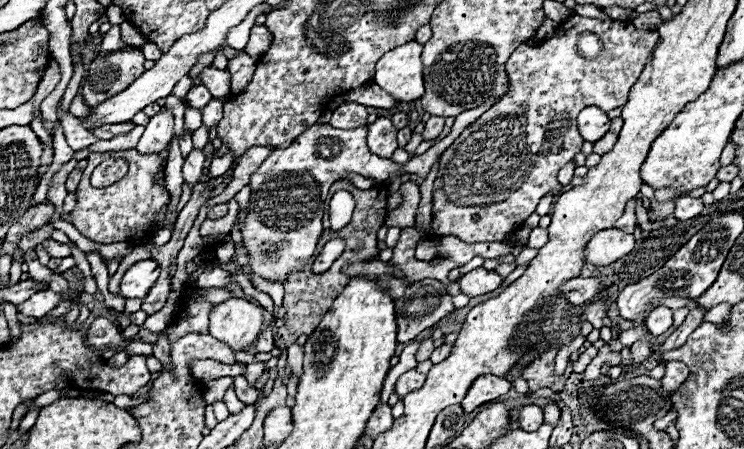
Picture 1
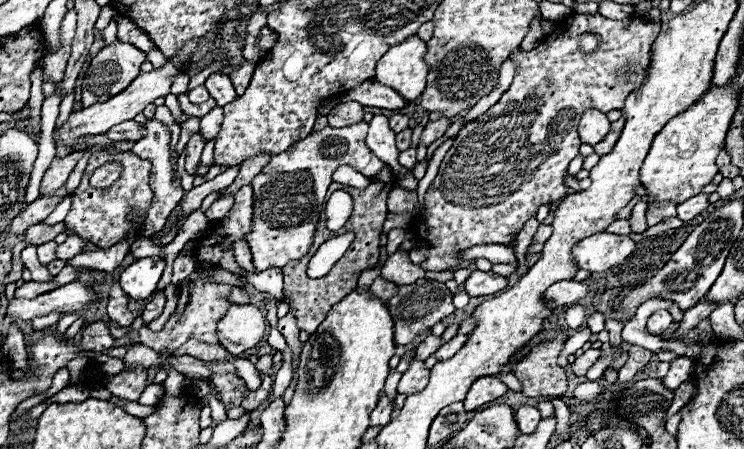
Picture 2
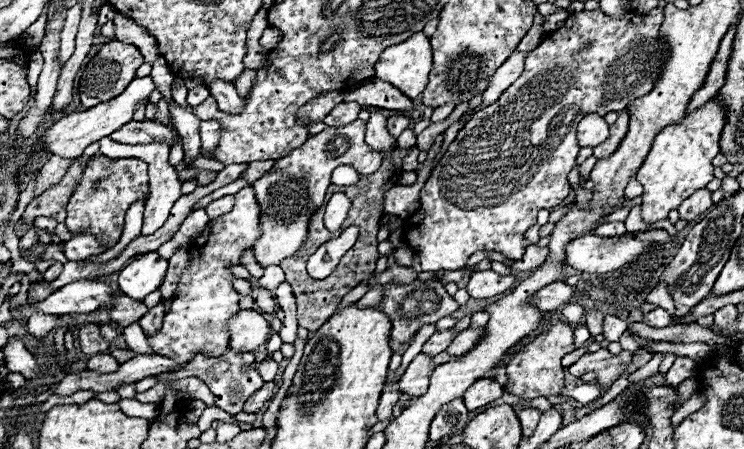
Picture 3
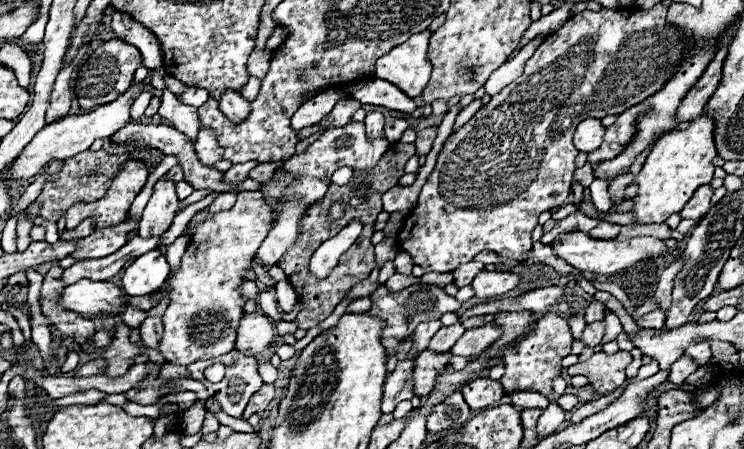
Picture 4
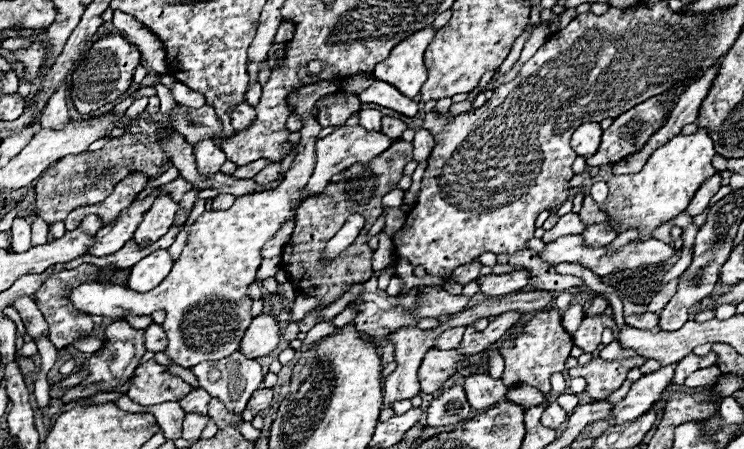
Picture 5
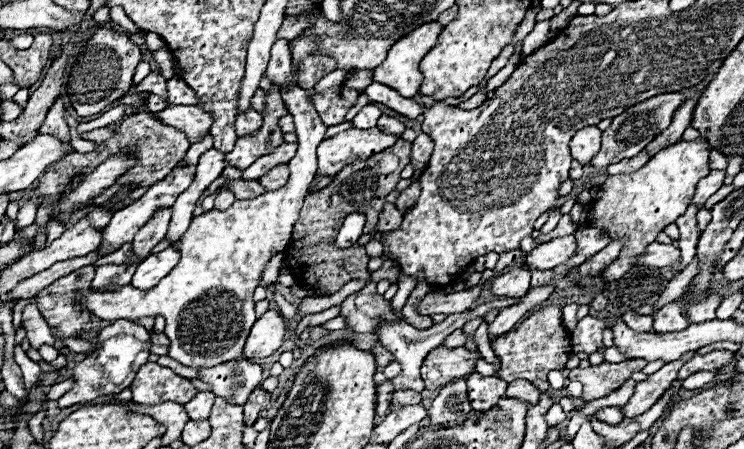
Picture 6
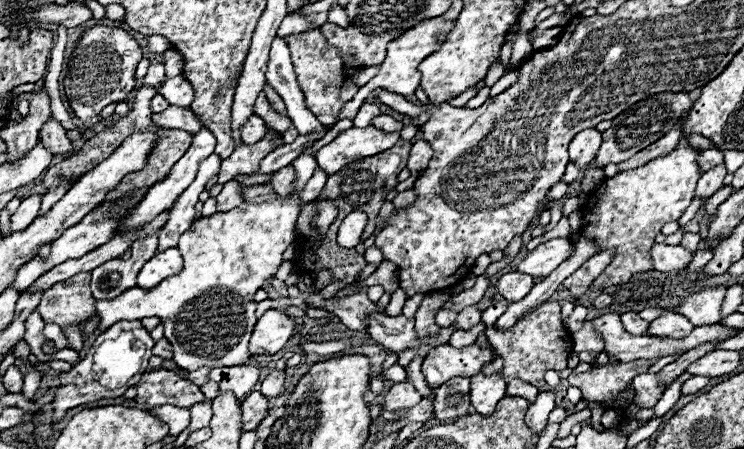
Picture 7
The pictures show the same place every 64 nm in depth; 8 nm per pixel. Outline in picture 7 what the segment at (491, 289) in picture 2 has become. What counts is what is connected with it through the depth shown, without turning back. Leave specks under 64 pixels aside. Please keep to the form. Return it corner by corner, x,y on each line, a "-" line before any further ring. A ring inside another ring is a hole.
508,272
498,280
498,292
508,300
508,302
520,302
534,286
534,280
526,274
518,272

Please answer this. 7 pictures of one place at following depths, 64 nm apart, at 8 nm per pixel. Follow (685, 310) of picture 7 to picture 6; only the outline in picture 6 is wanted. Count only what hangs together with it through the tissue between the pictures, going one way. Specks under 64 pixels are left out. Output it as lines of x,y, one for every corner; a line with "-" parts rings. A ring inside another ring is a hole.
706,294
700,300
692,302
686,308
686,316
688,316
689,322
694,324
715,319
716,310
718,310
720,302
722,302
722,296
720,294

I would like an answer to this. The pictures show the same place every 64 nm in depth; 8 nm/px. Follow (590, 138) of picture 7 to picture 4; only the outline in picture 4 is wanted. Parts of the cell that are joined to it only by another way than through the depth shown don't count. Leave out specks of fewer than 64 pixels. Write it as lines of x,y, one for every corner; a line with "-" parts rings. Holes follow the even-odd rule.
586,118
584,122
578,124
578,128
574,132
574,146
580,152
590,154
590,152
594,152
594,148
598,148
598,144
602,144
604,132
606,132
606,128
602,126
600,120

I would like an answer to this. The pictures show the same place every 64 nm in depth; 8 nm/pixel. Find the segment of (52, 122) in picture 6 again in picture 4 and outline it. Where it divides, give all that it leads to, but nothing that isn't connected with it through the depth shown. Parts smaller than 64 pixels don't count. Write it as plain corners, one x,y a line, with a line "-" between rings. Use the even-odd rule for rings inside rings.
88,44
82,46
78,56
74,58
74,62
70,66
62,68
62,72
58,74
58,78
54,82
54,90
50,94
50,104
48,104
48,110
46,110
46,124
58,122
68,114
68,110
70,110
70,78
72,78
72,72
78,68
86,50
88,50

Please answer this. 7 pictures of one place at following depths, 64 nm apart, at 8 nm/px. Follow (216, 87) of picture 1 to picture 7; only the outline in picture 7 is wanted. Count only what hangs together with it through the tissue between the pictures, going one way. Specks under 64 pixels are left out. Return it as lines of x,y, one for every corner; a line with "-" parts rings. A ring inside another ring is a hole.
250,116
246,126
242,126
242,142
244,144
256,144
258,140
264,138
264,134
266,134
266,124
258,116

